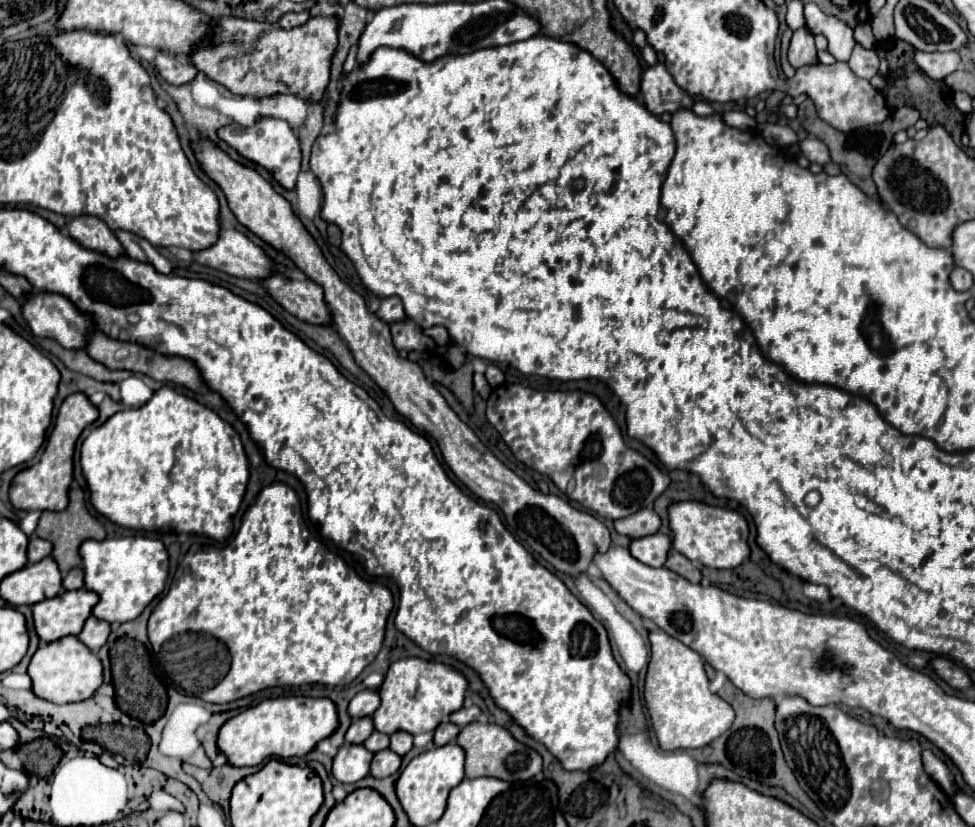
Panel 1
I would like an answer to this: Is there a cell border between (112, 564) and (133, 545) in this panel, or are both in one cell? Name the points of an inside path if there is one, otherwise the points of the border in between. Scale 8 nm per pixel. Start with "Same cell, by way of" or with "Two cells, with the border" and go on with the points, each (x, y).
Same cell, by way of (131, 558)

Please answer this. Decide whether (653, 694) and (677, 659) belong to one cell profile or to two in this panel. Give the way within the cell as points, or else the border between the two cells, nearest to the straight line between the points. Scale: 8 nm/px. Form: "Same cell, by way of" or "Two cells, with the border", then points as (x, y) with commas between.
Same cell, by way of (652, 691), (665, 665)

